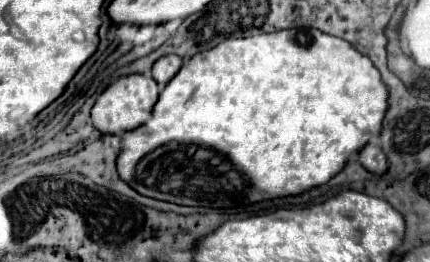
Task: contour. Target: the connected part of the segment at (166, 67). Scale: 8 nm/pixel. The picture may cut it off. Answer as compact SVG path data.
M165 55L165 57L159 57L155 63L153 63L153 79L159 83L159 87L163 87L165 83L169 83L169 79L173 79L175 71L179 71L183 65L181 57L177 55Z

